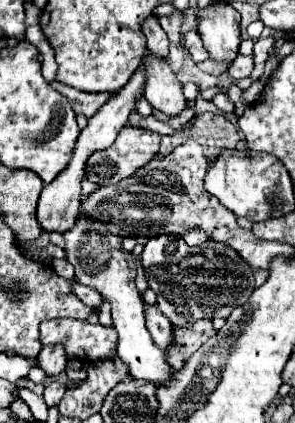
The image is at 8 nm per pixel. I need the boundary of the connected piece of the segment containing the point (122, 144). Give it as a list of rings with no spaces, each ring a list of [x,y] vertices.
[[[124,127],[118,133],[118,139],[108,147],[106,151],[98,151],[88,159],[88,179],[98,185],[112,185],[122,179],[132,177],[140,167],[144,167],[148,161],[154,159],[154,155],[160,151],[160,135],[148,129],[140,127]]]

